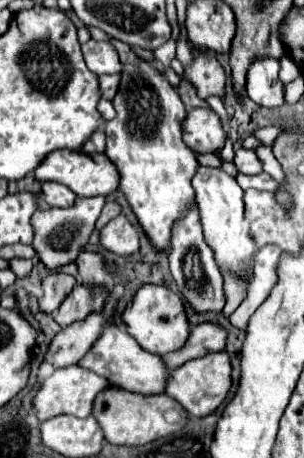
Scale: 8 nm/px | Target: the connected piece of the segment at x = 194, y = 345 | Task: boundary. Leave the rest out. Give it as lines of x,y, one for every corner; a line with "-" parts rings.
204,321
192,329
192,335
190,335
186,347
182,347
170,355
164,355
162,359
166,361
166,365
170,369
178,369
180,365
184,365
190,359
204,357
206,353
212,353
212,351
224,351
226,337
228,337
228,333
220,325

